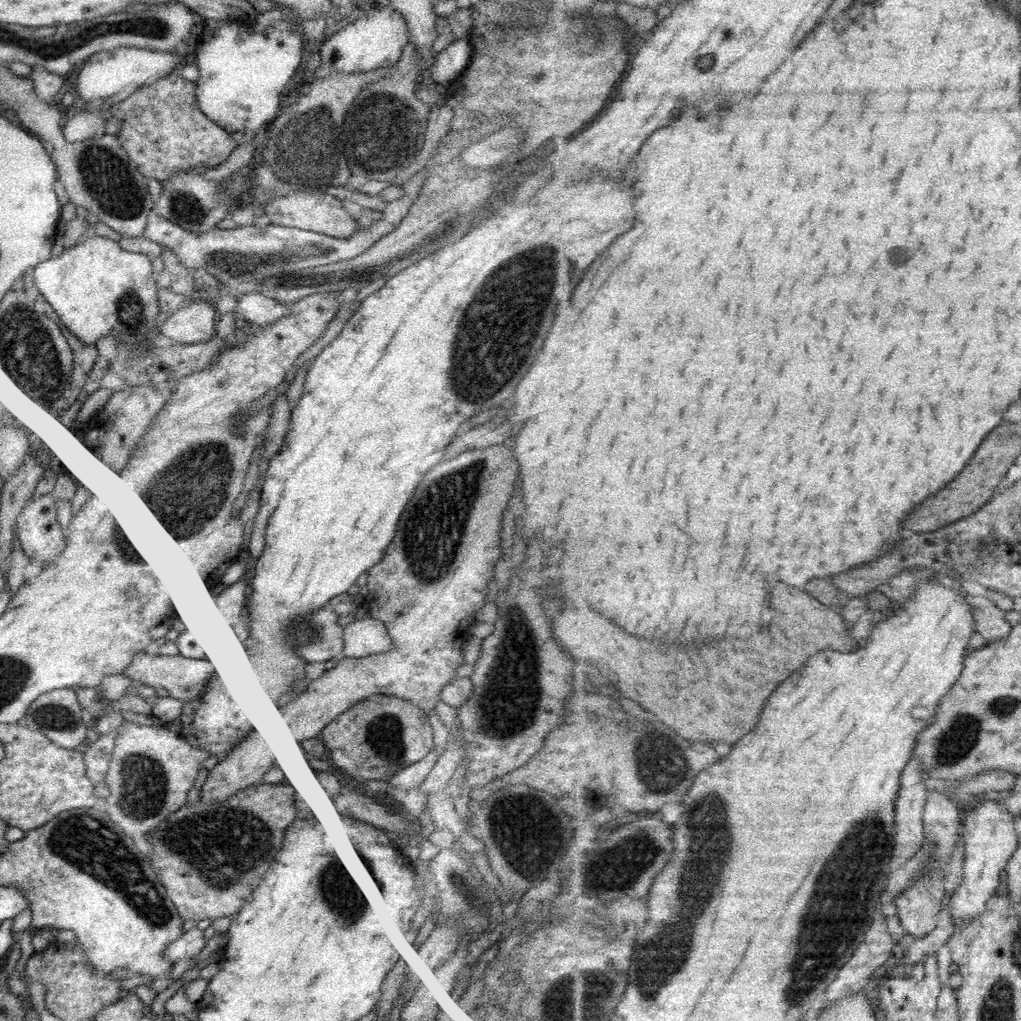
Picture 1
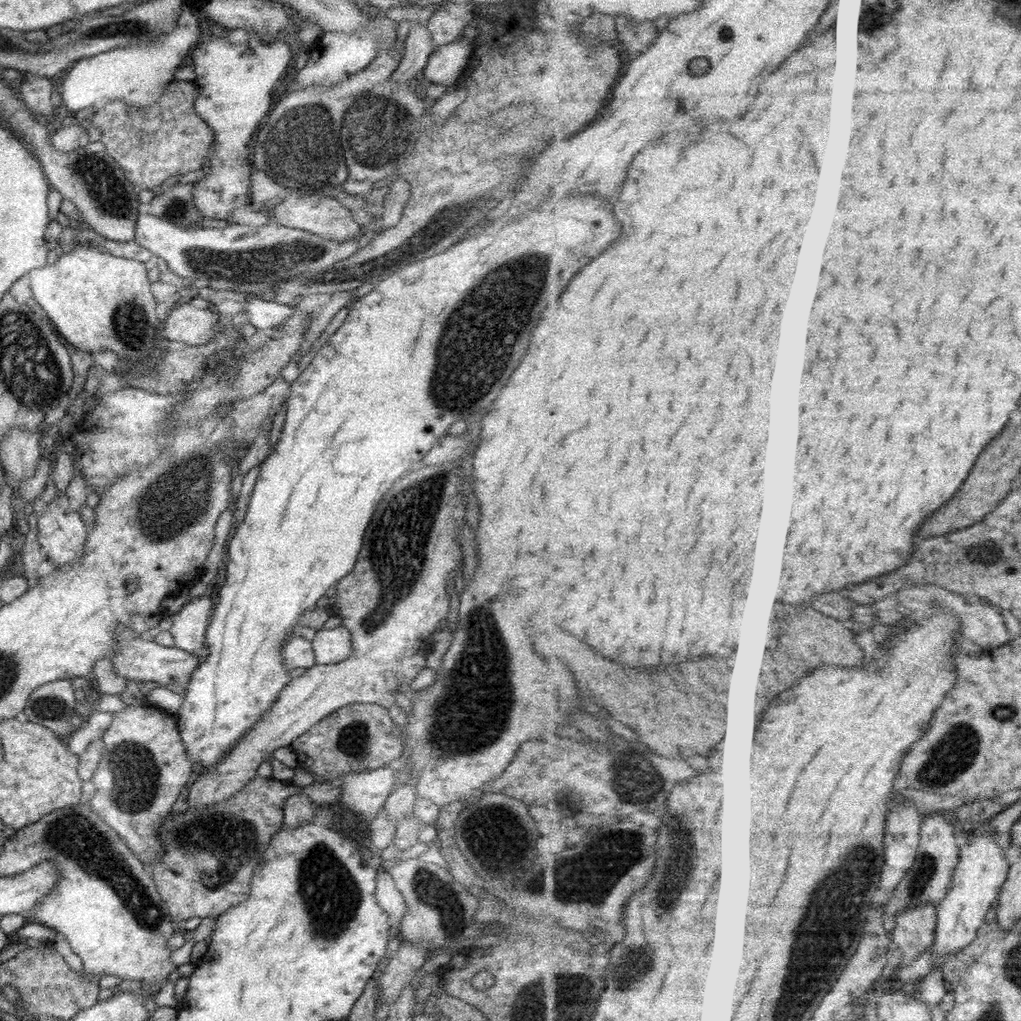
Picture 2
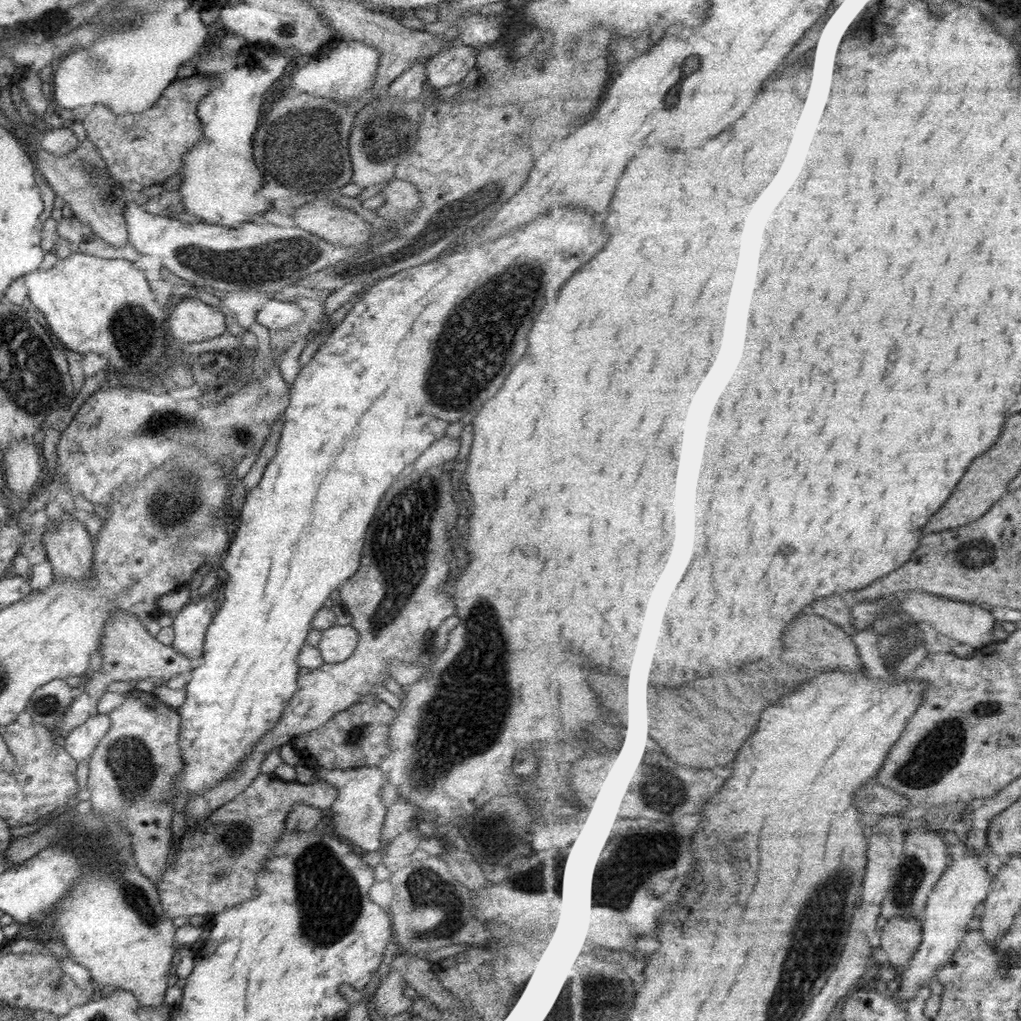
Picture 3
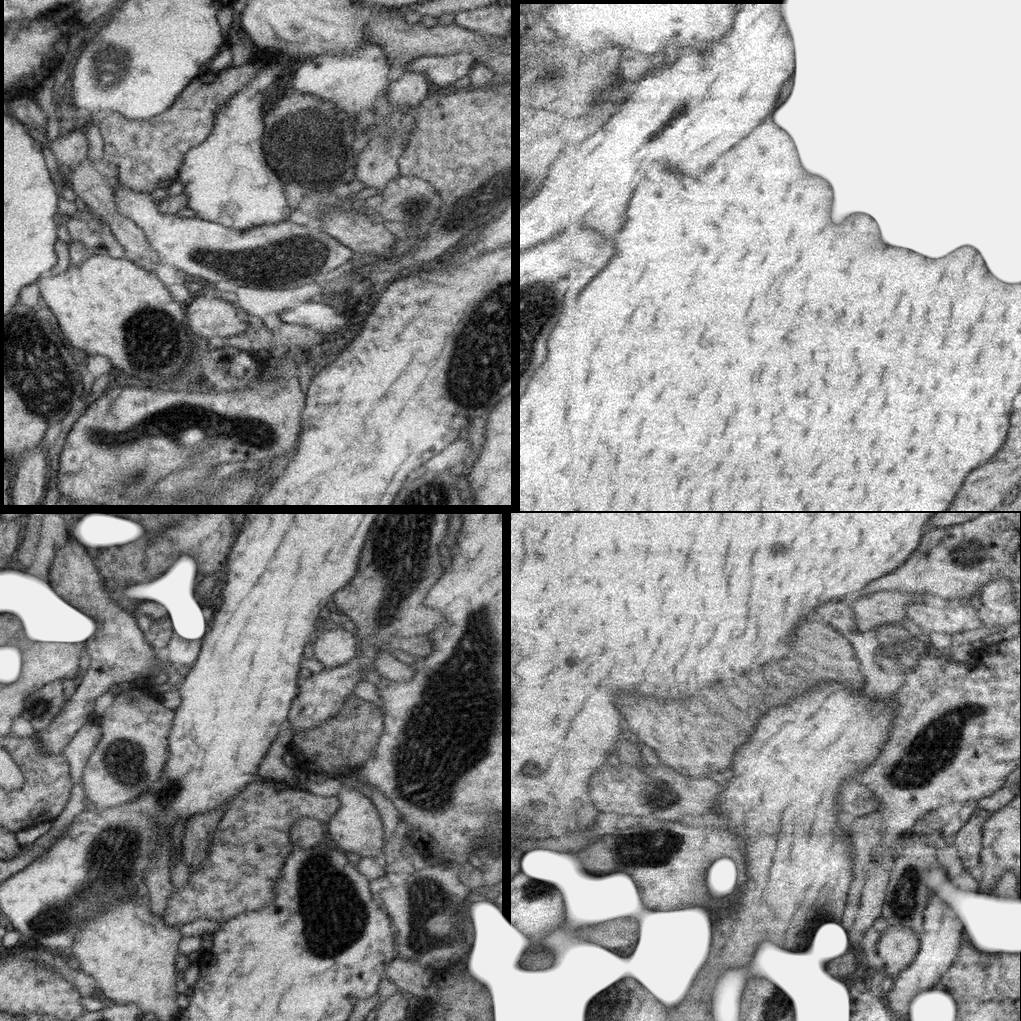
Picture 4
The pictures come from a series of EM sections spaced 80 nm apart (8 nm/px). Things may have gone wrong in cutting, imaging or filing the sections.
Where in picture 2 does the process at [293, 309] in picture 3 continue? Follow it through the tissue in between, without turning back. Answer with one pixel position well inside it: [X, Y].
[262, 315]

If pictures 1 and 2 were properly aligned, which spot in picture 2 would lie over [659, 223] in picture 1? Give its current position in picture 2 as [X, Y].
[653, 225]

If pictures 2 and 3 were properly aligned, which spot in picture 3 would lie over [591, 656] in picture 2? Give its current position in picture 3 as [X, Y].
[593, 654]

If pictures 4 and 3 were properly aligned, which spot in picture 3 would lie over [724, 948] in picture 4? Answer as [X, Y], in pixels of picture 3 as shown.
[733, 949]

